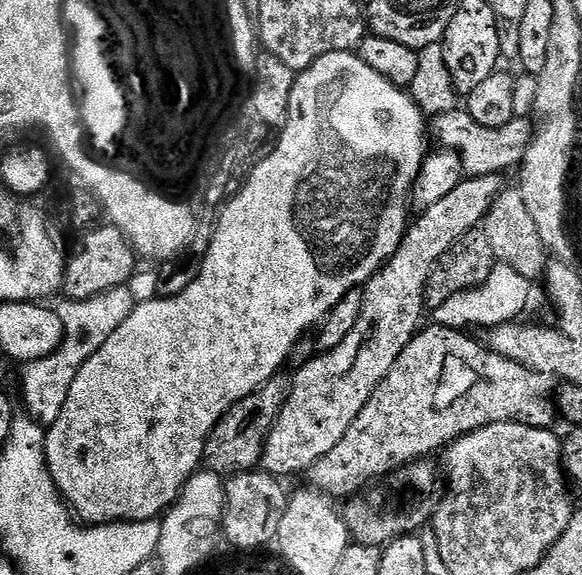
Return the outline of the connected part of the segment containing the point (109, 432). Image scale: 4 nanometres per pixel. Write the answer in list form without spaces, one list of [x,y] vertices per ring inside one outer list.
[[[355,51],[331,52],[322,58],[318,58],[318,62],[314,62],[305,72],[297,75],[296,81],[294,82],[294,90],[290,94],[288,120],[285,122],[283,128],[279,129],[278,136],[280,136],[280,141],[277,142],[276,149],[274,149],[260,165],[257,166],[256,164],[255,167],[248,172],[247,179],[244,180],[242,184],[244,189],[221,210],[220,221],[217,222],[216,229],[212,232],[212,241],[208,244],[208,253],[204,256],[204,265],[201,266],[200,273],[198,273],[196,277],[193,275],[191,279],[189,279],[188,285],[184,287],[183,292],[168,294],[165,300],[155,298],[144,303],[137,303],[136,309],[130,314],[130,318],[126,318],[126,322],[122,322],[122,326],[118,326],[118,330],[114,330],[114,334],[110,334],[110,338],[106,338],[104,345],[80,367],[78,374],[74,378],[74,382],[70,386],[70,394],[66,394],[66,406],[62,406],[62,414],[58,414],[58,418],[47,429],[44,437],[44,453],[48,459],[48,469],[54,478],[56,488],[61,496],[63,496],[65,501],[70,505],[71,511],[75,513],[85,525],[110,524],[116,521],[155,520],[161,514],[167,512],[168,509],[175,504],[180,496],[180,491],[186,486],[188,479],[201,467],[204,459],[204,447],[208,441],[208,436],[214,430],[214,426],[220,420],[221,416],[229,412],[242,398],[246,398],[251,392],[256,391],[257,388],[261,388],[264,383],[277,375],[277,373],[283,369],[280,367],[283,366],[284,359],[295,350],[296,343],[300,340],[300,335],[302,335],[307,328],[313,327],[312,329],[315,329],[317,325],[323,322],[330,314],[330,310],[334,310],[334,306],[338,306],[338,302],[340,302],[346,294],[363,289],[364,285],[384,267],[384,263],[396,253],[398,246],[404,241],[404,233],[407,232],[410,227],[408,208],[410,209],[410,201],[412,199],[412,185],[415,184],[416,179],[420,177],[420,171],[424,166],[424,159],[430,151],[430,145],[428,145],[430,132],[426,127],[426,117],[424,113],[420,111],[420,107],[412,101],[411,95],[409,95],[405,89],[399,88],[397,84],[390,83],[378,70],[371,68]]]

